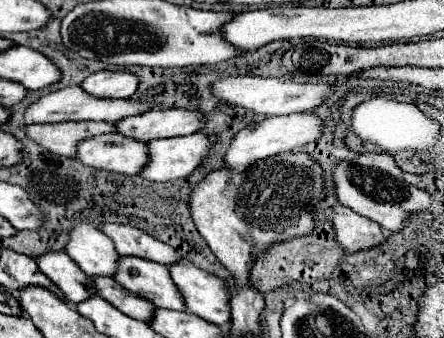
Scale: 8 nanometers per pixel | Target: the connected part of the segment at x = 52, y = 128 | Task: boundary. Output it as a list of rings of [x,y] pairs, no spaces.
[[[57,122],[31,124],[27,128],[27,136],[31,136],[39,146],[69,158],[75,158],[81,140],[109,132],[117,132],[117,126],[109,122]]]

